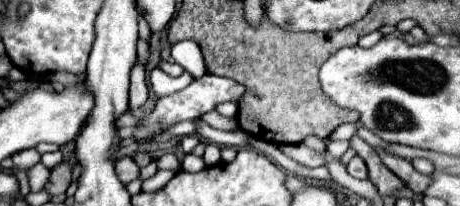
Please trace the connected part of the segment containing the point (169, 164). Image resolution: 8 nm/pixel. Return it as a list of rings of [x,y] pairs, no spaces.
[[[163,154],[163,156],[159,156],[159,160],[157,160],[157,168],[159,168],[159,170],[165,168],[165,170],[175,170],[175,172],[177,172],[177,170],[181,168],[181,164],[177,162],[177,158],[175,158],[173,154]]]

